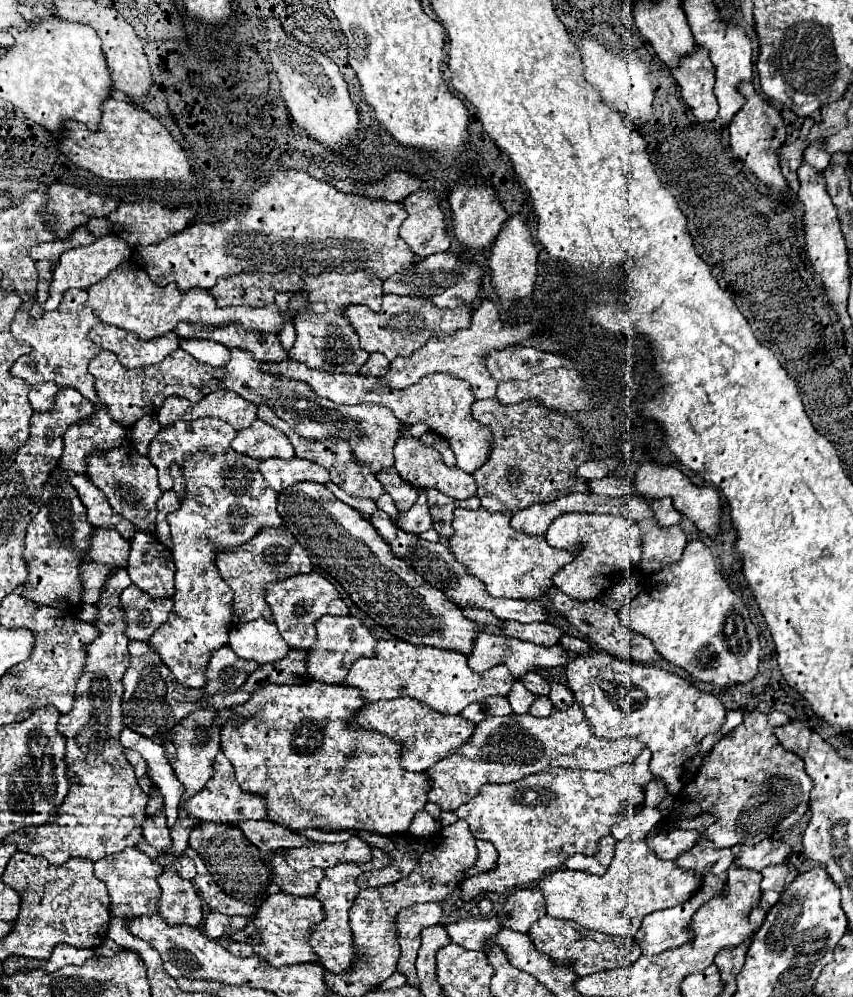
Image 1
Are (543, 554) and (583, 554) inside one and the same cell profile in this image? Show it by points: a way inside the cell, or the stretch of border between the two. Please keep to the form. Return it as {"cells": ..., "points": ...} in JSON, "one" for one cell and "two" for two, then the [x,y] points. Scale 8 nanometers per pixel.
{"cells":"two","points":[[545,536],[548,545],[571,551],[574,556],[574,560],[571,563],[568,563],[561,571],[554,575],[552,579],[553,584]]}

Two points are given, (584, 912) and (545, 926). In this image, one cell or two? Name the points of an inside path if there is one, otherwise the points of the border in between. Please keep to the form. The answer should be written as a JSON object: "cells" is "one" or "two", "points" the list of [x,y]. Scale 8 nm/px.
{"cells":"two","points":[[547,914],[550,917],[575,921],[583,928],[605,933],[607,936],[635,938]]}

